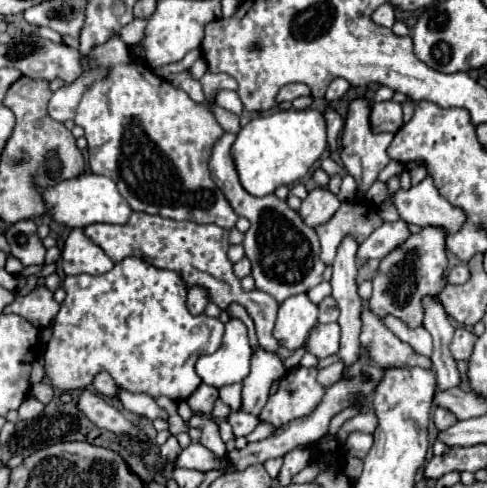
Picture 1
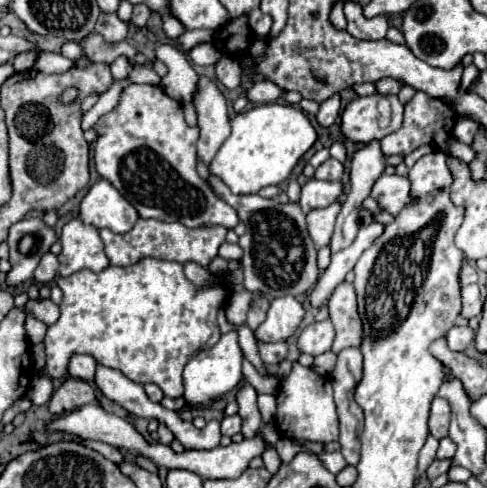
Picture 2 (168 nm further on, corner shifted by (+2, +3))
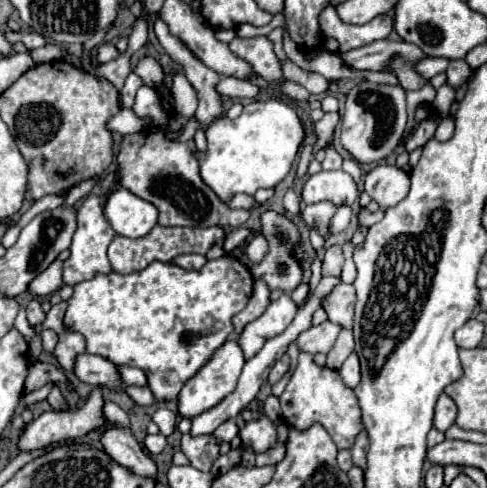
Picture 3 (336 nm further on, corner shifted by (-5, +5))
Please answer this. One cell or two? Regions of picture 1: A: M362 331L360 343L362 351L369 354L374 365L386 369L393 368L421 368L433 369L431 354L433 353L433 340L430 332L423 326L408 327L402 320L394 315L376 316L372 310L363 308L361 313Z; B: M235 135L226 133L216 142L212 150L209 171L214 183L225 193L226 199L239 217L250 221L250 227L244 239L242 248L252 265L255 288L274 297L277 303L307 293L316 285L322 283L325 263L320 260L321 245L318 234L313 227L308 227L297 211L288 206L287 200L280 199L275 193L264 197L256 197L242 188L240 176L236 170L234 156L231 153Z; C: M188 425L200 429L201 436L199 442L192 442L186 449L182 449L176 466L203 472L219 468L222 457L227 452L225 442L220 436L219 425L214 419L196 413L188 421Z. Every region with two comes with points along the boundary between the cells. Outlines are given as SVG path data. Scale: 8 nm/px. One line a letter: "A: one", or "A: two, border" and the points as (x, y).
A: two, border (381, 318), (381, 322), (400, 339), (407, 342), (417, 352), (430, 357)
B: one
C: two, border (199, 442), (210, 451), (221, 457)

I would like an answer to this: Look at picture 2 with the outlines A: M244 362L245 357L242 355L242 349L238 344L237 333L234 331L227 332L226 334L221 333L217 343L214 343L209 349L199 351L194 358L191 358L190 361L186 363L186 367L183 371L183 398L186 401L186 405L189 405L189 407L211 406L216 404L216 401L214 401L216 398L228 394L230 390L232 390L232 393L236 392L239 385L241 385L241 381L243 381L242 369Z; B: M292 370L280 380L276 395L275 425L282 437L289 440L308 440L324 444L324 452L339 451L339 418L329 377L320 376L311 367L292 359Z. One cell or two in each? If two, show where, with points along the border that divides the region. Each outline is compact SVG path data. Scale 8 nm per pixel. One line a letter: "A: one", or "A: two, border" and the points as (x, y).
A: one
B: one

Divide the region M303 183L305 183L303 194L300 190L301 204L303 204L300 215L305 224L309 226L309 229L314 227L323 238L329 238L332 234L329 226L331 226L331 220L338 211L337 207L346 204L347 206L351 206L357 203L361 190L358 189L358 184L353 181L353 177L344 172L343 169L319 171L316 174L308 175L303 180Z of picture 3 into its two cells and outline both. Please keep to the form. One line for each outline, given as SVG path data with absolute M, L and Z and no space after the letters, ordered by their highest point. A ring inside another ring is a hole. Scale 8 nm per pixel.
M343 169L319 171L316 174L308 175L303 183L305 183L303 194L300 190L303 205L328 201L328 203L336 204L336 207L346 204L351 206L357 203L361 193L358 184L353 181L353 177Z
M322 201L301 206L300 215L309 229L314 227L323 238L329 238L332 234L329 226L337 211L336 204Z

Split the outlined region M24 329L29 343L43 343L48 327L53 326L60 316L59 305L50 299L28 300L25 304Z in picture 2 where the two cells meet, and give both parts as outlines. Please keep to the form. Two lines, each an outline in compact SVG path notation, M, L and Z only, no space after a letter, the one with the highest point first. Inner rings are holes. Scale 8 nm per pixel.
M50 299L28 300L24 309L49 327L53 326L60 316L59 305Z
M25 311L24 329L29 338L29 343L43 343L48 327L44 322L34 317L31 312Z

